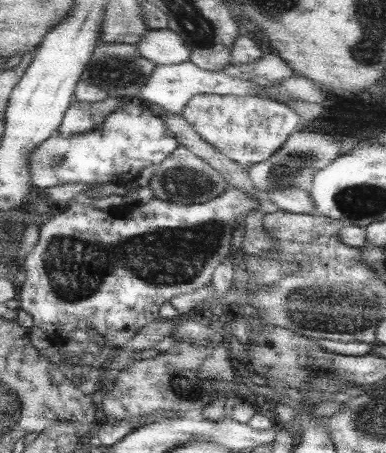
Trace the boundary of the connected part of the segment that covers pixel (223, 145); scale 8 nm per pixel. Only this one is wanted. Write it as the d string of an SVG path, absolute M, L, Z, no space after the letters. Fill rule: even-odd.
M199 94L185 106L182 115L206 142L246 169L268 160L280 151L290 135L301 127L303 121L303 118L284 101L261 95Z

